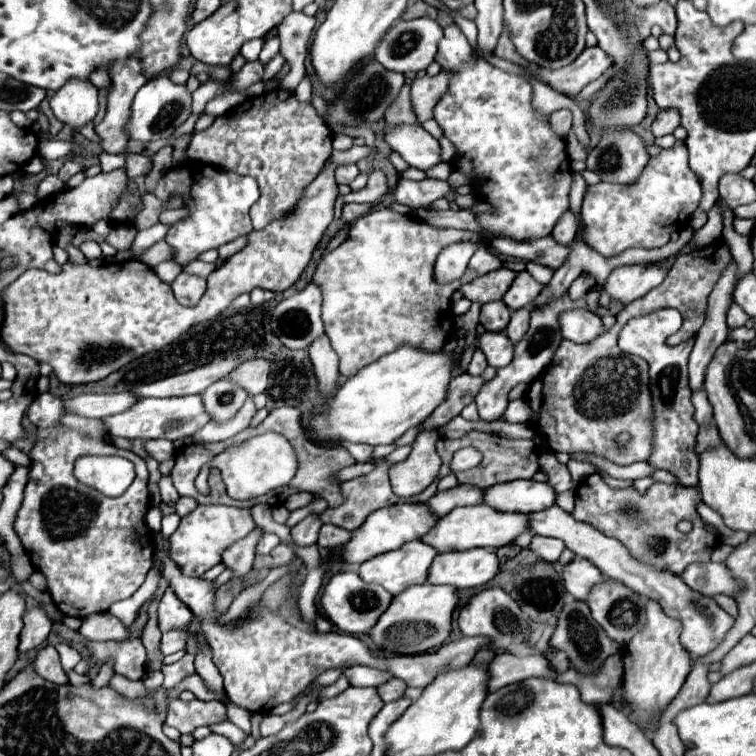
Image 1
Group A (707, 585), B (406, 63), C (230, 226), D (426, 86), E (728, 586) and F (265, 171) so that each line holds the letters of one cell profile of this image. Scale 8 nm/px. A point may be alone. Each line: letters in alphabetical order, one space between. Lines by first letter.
A E
B
C
D
F

